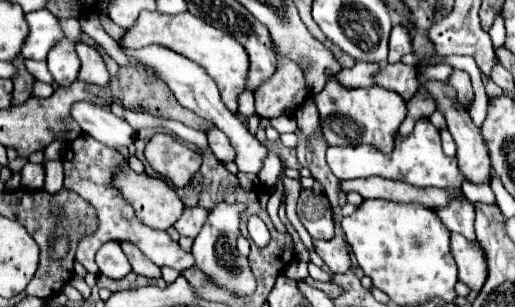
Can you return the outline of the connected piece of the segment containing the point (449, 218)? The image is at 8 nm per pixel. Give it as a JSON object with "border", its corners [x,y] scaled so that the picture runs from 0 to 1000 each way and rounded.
{"border":[[[878,655],[874,668],[850,681],[847,694],[854,720],[862,726],[862,739],[870,739],[870,752],[885,752],[913,785],[924,779],[920,772],[920,674],[913,661]]]}

